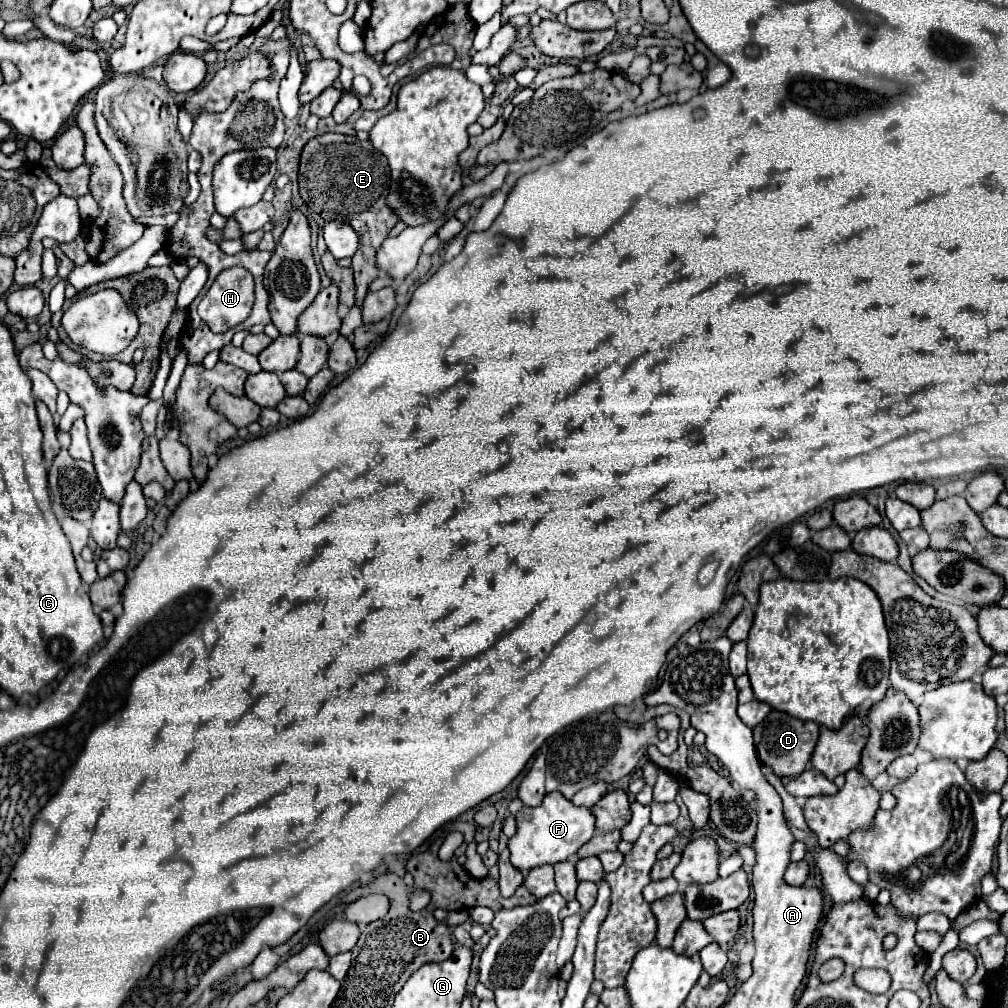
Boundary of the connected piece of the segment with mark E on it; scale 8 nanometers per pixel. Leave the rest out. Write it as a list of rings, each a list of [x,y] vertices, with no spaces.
[[[324,133],[320,137],[310,139],[300,155],[300,169],[298,169],[298,185],[300,195],[304,203],[318,215],[322,215],[326,221],[346,221],[350,227],[360,235],[360,247],[352,257],[352,269],[354,269],[354,281],[356,281],[356,305],[363,304],[364,297],[368,293],[370,281],[378,277],[378,269],[374,267],[374,255],[380,243],[388,237],[388,231],[396,225],[396,219],[392,211],[386,207],[386,195],[388,195],[388,181],[390,181],[390,169],[388,161],[382,153],[376,153],[372,149],[370,141],[358,141],[352,135],[340,135],[340,133]]]

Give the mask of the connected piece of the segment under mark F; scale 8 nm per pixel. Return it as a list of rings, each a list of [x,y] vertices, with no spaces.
[[[548,793],[540,807],[522,807],[516,813],[518,833],[508,841],[510,863],[520,871],[530,871],[538,865],[554,865],[568,861],[596,833],[596,817],[588,807],[576,807],[562,793]]]

